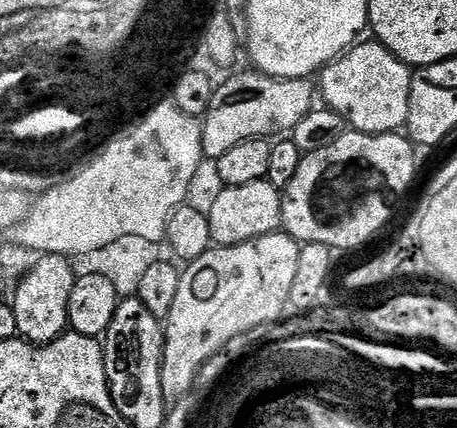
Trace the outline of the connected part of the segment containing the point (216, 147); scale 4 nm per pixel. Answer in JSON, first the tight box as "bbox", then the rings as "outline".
{"bbox":[201,72,317,160],"outline":[[[250,72],[251,74],[232,73],[228,82],[223,82],[214,87],[214,94],[206,114],[201,118],[203,131],[201,132],[201,144],[203,156],[207,160],[217,160],[229,152],[237,144],[245,140],[278,139],[280,136],[290,135],[292,130],[309,116],[311,110],[317,106],[317,86],[311,78],[274,78],[268,74]]]}

